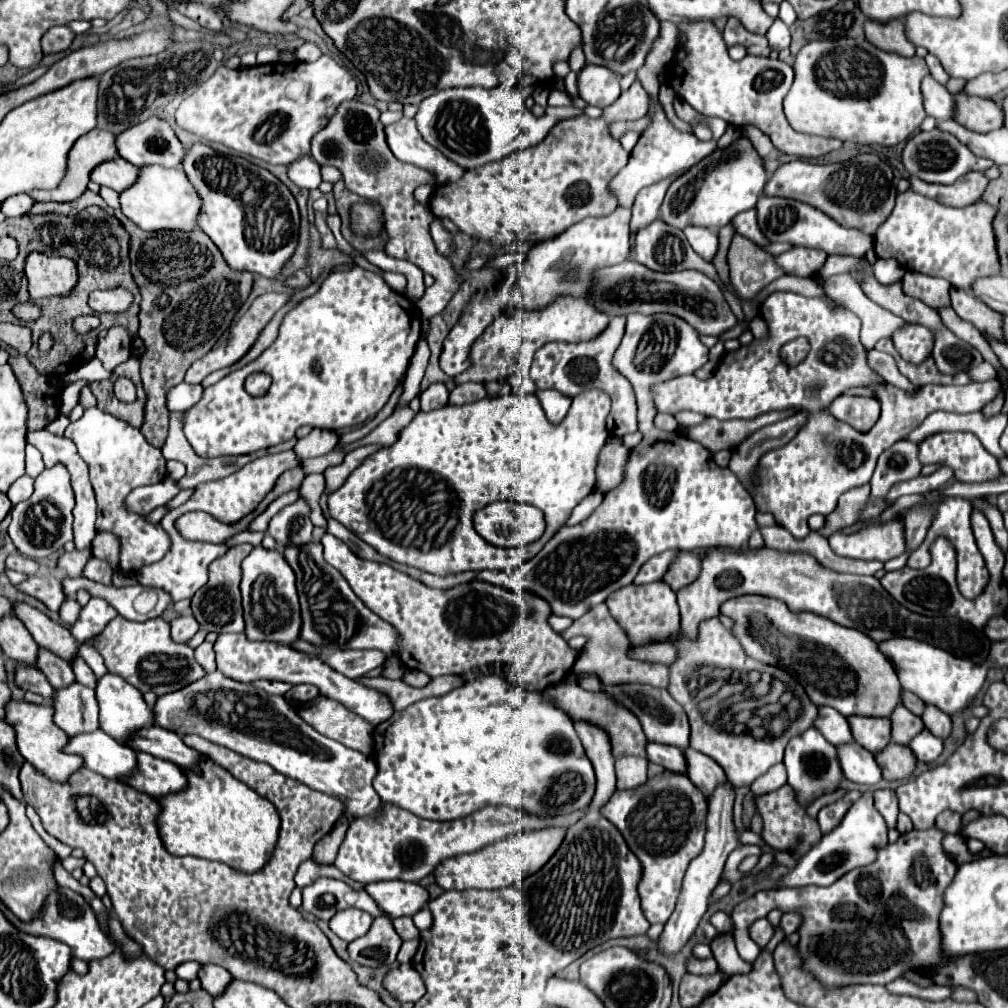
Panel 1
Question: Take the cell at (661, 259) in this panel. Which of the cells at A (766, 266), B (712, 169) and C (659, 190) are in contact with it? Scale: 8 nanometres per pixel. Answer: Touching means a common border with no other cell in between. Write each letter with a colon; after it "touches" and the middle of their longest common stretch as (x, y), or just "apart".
A: touches (737, 296)
B: touches (670, 224)
C: touches (647, 225)

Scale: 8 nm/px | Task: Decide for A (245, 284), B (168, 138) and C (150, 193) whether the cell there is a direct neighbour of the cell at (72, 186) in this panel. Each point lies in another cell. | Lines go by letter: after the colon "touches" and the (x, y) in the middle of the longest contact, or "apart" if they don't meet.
A: touches (60, 201)
B: touches (115, 145)
C: apart

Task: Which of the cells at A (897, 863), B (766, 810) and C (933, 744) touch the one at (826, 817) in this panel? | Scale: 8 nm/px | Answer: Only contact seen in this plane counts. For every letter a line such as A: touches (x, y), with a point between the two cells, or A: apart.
A: apart
B: touches (819, 827)
C: apart

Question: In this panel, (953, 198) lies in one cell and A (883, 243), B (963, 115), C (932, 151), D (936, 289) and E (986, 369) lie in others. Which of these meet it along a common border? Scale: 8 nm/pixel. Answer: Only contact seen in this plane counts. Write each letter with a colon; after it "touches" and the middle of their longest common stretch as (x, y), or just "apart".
A: touches (939, 201)
B: apart
C: touches (944, 183)
D: apart
E: apart

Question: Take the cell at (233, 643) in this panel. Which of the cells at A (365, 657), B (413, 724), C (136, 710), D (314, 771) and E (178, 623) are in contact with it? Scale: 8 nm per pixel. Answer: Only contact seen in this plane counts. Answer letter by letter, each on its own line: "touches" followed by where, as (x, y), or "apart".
A: touches (338, 671)
B: touches (385, 720)
C: apart
D: touches (231, 677)
E: apart

